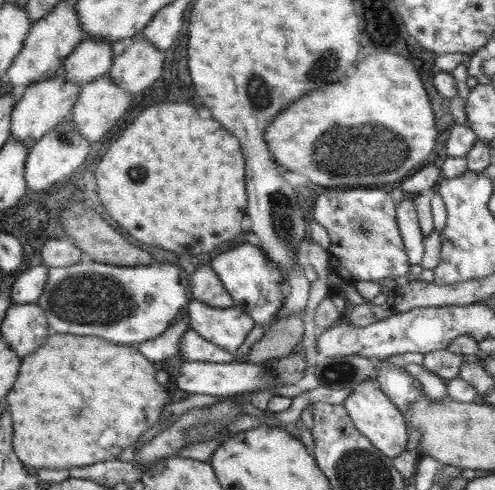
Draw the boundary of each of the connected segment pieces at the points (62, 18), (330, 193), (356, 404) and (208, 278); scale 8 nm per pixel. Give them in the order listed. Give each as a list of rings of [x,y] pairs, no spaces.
[[[60,1],[56,3],[50,14],[39,18],[34,22],[34,26],[31,26],[20,53],[8,67],[9,82],[15,87],[16,92],[35,82],[55,76],[55,73],[62,68],[64,60],[76,48],[76,44],[84,40],[84,30],[80,28],[82,24],[78,22],[74,5],[76,2]]]
[[[381,187],[334,188],[315,195],[314,220],[324,226],[331,243],[329,268],[347,283],[410,275],[408,255],[397,223],[397,207]]]
[[[368,378],[354,386],[350,391],[350,395],[345,399],[343,406],[355,428],[364,437],[368,438],[382,454],[394,459],[405,451],[409,437],[405,416],[386,397],[376,381]]]
[[[198,264],[198,270],[194,268],[194,274],[190,272],[190,294],[191,297],[214,306],[216,308],[230,308],[233,306],[233,298],[224,288],[220,277],[212,269],[210,264]]]

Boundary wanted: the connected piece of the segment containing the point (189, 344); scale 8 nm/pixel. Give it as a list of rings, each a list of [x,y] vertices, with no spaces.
[[[189,328],[182,334],[180,338],[180,355],[183,360],[190,362],[232,362],[234,355],[227,350],[204,340],[202,336],[196,334],[194,330]]]

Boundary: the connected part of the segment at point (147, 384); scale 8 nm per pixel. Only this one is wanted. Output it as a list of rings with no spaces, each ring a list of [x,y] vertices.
[[[51,332],[44,344],[36,349],[32,354],[24,356],[21,359],[18,376],[12,386],[12,389],[6,396],[7,410],[13,421],[13,436],[12,444],[13,452],[17,460],[24,466],[32,467],[39,470],[66,470],[72,466],[90,466],[96,462],[105,462],[108,460],[119,460],[120,452],[124,448],[128,448],[130,444],[135,444],[146,431],[150,430],[155,425],[158,425],[160,417],[163,414],[163,409],[170,402],[169,394],[166,386],[160,386],[156,382],[156,372],[159,366],[148,362],[135,346],[128,344],[112,344],[104,338],[98,336],[76,336],[75,334],[60,334]]]

